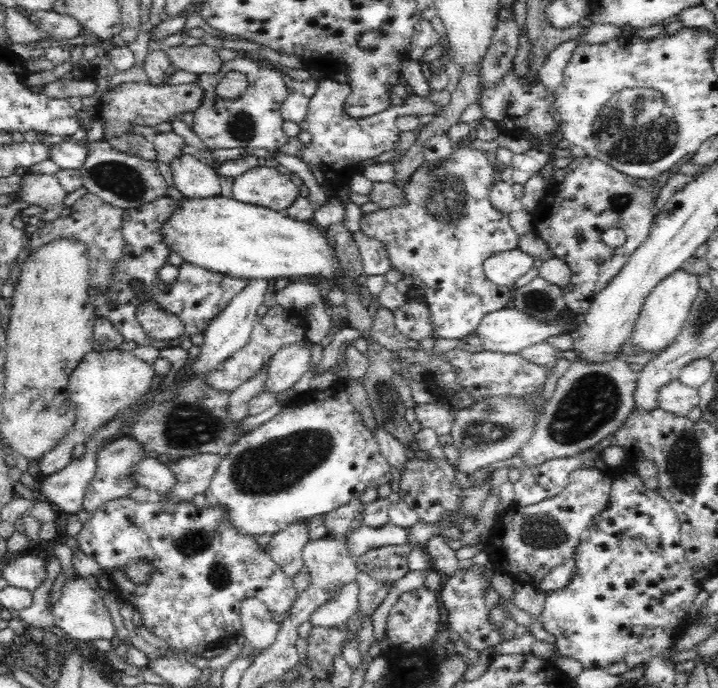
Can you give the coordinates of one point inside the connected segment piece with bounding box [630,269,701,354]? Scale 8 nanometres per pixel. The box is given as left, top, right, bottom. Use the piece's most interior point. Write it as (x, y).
(666, 308)

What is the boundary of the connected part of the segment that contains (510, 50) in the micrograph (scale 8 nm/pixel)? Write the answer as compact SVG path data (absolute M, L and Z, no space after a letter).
M513 10L513 16L506 21L500 20L498 22L497 28L492 36L492 42L486 54L483 56L483 60L480 64L480 85L481 87L490 87L491 85L498 85L502 78L507 76L513 68L514 56L516 56L516 50L518 48L518 41L520 38L520 30L518 29L518 24L515 20L515 14Z

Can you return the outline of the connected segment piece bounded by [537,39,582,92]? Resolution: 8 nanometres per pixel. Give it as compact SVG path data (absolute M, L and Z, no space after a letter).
M572 39L568 42L561 42L552 52L549 52L537 73L541 84L549 91L555 92L562 84L567 62L569 62L573 50L581 44L578 40Z

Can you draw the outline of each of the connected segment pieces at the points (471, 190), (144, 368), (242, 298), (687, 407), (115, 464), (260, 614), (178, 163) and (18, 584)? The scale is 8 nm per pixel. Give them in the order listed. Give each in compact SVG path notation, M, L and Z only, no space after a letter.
M458 142L446 158L424 162L413 172L404 186L404 204L379 208L376 212L361 215L361 231L358 237L372 237L384 243L392 269L403 272L404 277L411 274L414 281L424 282L427 288L422 297L431 310L432 325L439 338L461 339L468 336L470 332L476 331L484 316L510 306L513 300L514 288L490 282L482 269L486 258L519 248L519 236L510 226L508 216L494 208L490 200L490 189L495 183L494 173L486 153L469 146L461 146L461 142Z
M115 348L87 352L80 364L72 371L67 388L69 400L75 403L76 422L68 436L39 461L39 475L47 477L63 470L73 460L73 449L78 444L85 444L86 439L110 423L120 410L134 405L141 396L151 390L154 376L152 364L134 356L132 351Z
M248 279L248 284L226 305L226 308L210 321L208 328L205 330L205 338L201 346L201 353L195 362L191 365L193 375L188 376L204 377L217 364L227 359L227 356L233 355L239 348L242 348L250 338L252 327L258 317L258 307L263 303L264 294L268 291L268 280Z
M676 378L662 386L658 402L660 408L676 416L687 416L699 404L699 389L686 386Z
M129 435L122 436L110 444L104 444L96 452L98 455L96 456L96 474L94 474L94 478L90 479L90 484L86 488L86 496L84 496L81 510L91 515L110 500L128 497L134 492L139 486L133 484L130 479L135 467L147 458L147 450L148 448Z
M245 598L240 604L241 632L248 646L253 650L265 651L274 644L280 622L274 620L274 613L268 607L262 607L255 598Z
M190 154L178 156L172 164L174 186L184 198L208 198L220 195L220 176L209 165Z
M31 550L18 554L2 570L10 586L29 591L38 588L47 577L47 564Z

